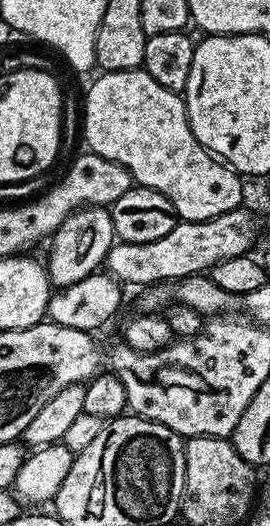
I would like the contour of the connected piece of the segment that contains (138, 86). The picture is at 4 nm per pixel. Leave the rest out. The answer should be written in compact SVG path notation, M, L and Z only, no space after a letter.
M141 68L101 72L98 77L85 96L85 140L89 143L88 151L111 162L119 162L119 166L127 169L140 187L162 192L175 206L181 220L210 220L242 207L242 177L197 141L189 125L185 101L178 93L159 86L159 82L155 82L155 78Z

